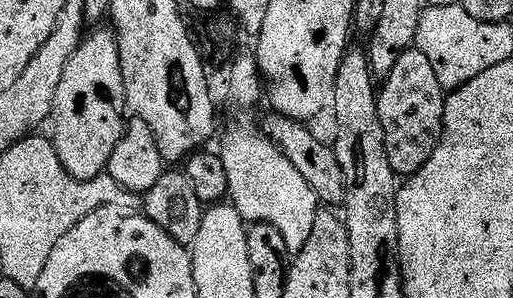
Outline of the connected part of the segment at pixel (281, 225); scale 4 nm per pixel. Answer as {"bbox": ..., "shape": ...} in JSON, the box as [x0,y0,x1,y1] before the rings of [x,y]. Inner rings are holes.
{"bbox":[218,118,322,256],"shape":[[[240,118],[224,134],[224,147],[218,150],[222,164],[226,168],[228,181],[228,198],[231,205],[236,207],[239,214],[244,217],[245,223],[255,224],[265,222],[278,232],[282,232],[282,240],[286,240],[289,255],[295,256],[306,248],[306,240],[310,240],[310,231],[314,229],[314,216],[322,209],[322,203],[317,198],[314,188],[306,184],[302,172],[290,162],[283,151],[272,143],[272,139],[262,133],[261,127],[256,126],[248,118]]]}

